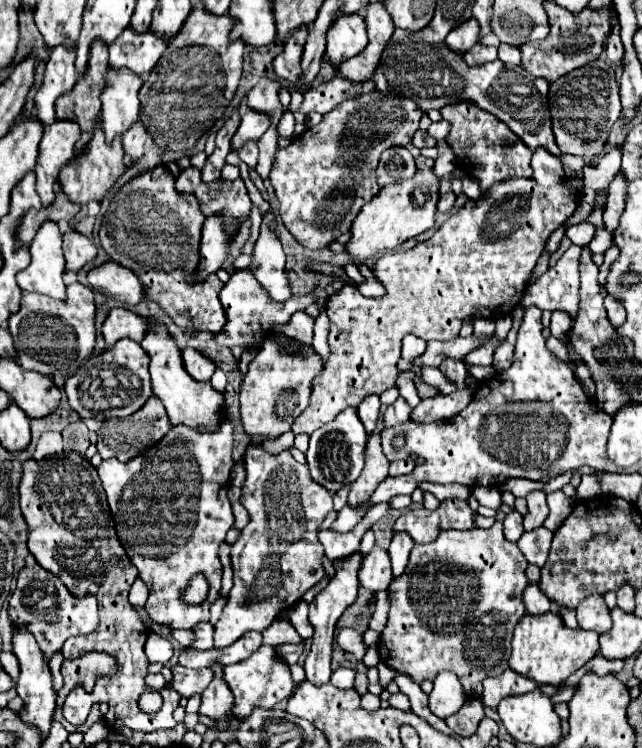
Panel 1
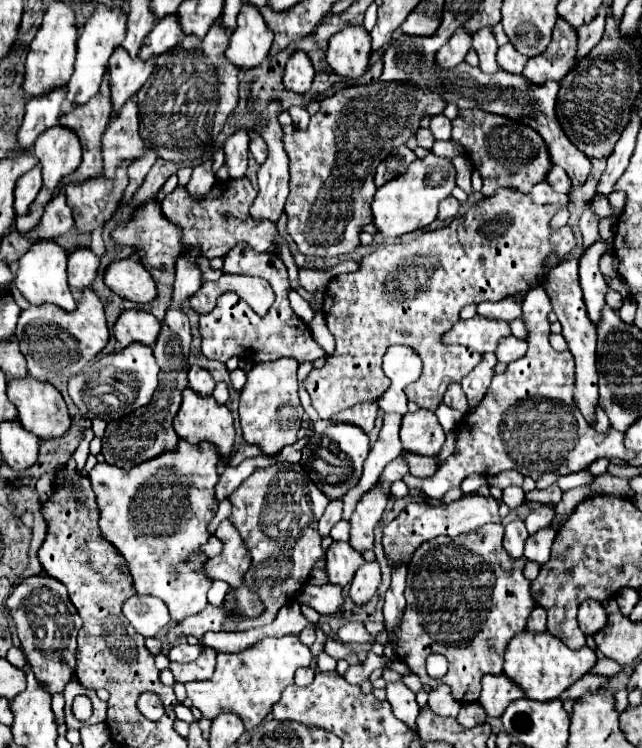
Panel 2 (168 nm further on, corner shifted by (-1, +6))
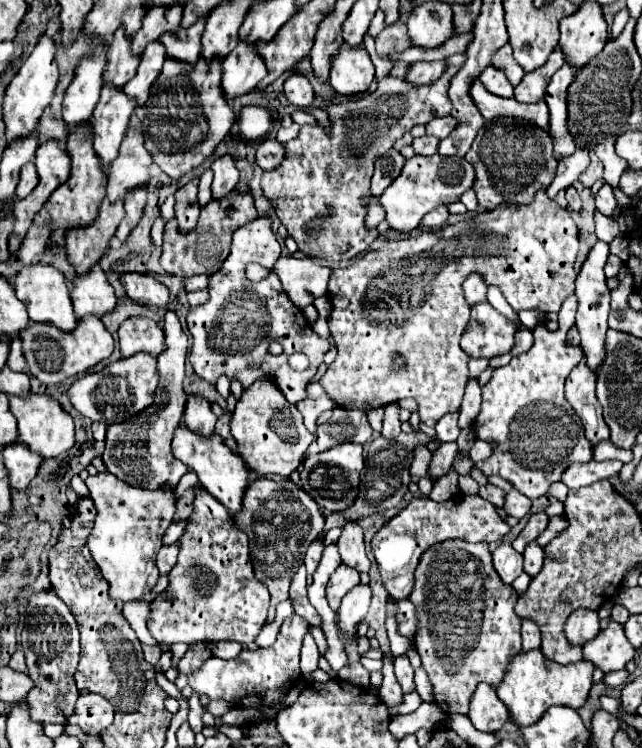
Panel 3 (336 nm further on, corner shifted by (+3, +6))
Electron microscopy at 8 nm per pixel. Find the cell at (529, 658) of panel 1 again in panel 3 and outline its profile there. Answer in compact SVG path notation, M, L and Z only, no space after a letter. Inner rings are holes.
M540 649L522 651L516 655L516 659L512 659L512 663L508 663L508 673L504 673L504 679L500 687L496 687L496 693L508 705L510 717L516 721L516 725L532 725L544 715L550 705L566 705L572 709L582 707L592 687L592 673L594 665L588 661L560 665L552 663L552 659L544 659L544 653Z

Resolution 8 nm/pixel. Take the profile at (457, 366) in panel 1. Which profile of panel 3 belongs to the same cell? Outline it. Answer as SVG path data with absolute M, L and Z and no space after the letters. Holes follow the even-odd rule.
M452 411L448 415L444 415L438 423L436 423L436 435L440 441L456 441L460 429L458 429L458 411Z

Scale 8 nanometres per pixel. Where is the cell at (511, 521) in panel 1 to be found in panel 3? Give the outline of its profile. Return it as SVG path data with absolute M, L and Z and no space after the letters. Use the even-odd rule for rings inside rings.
M500 543L494 553L494 569L504 583L512 583L522 573L522 553L510 547L510 543Z

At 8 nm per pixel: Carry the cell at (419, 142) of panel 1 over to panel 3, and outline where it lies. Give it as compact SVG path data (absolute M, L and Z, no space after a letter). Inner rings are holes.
M424 135L424 137L414 139L412 147L418 155L434 155L438 151L438 139L430 137L430 135Z

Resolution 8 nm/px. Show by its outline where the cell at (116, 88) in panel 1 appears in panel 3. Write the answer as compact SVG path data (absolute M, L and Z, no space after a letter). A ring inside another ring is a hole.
M128 127L126 137L120 145L118 157L108 165L108 183L106 183L106 197L116 201L122 199L128 189L146 185L148 165L152 163L152 157L144 145L142 131L136 131Z

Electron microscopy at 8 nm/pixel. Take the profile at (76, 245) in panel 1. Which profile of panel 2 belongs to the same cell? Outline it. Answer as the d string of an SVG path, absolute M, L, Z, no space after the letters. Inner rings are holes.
M78 249L68 257L68 283L74 291L92 289L100 259L90 249Z

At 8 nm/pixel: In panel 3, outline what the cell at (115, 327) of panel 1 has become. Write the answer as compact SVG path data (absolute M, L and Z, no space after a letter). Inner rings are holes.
M146 317L126 319L118 329L118 337L124 357L130 357L138 351L146 351L158 357L164 351L164 331L158 327L156 321Z

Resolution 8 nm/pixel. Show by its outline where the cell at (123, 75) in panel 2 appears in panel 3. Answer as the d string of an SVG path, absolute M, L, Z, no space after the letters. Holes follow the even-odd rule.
M102 87L100 101L92 115L94 149L106 169L108 163L118 155L118 147L124 139L136 103L124 95L122 87Z

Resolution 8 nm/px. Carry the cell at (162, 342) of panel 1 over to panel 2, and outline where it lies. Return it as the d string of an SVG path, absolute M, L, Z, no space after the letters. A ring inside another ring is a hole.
M184 389L184 401L182 407L174 419L174 431L180 439L198 445L198 443L212 443L220 455L220 459L230 459L230 453L234 449L234 425L232 415L226 405L218 405L214 397L200 399L196 393Z

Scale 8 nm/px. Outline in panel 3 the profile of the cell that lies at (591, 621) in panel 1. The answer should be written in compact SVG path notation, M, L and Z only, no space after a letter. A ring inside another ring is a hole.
M576 609L568 621L566 621L566 637L570 643L574 645L584 645L586 641L594 639L600 631L600 619L596 611L588 611L588 609Z

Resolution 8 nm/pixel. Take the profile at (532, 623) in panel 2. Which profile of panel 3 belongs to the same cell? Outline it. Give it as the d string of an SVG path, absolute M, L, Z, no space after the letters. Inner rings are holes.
M526 619L522 621L522 651L536 647L540 647L540 627L532 619Z

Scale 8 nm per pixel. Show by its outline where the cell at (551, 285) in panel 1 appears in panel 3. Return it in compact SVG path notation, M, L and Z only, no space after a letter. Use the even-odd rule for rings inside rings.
M584 357L566 379L566 399L580 417L592 445L610 437L608 425L602 419L602 407L596 399L596 375Z

